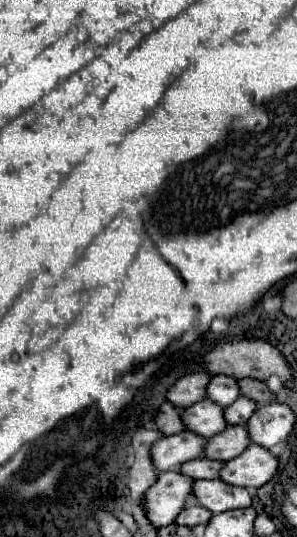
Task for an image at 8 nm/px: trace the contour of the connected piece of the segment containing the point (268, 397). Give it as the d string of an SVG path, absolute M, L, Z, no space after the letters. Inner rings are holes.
M241 378L241 380L237 380L237 384L239 384L239 392L241 392L245 398L249 398L249 400L253 400L253 402L257 402L257 404L271 404L271 402L275 400L273 392L271 392L271 390L267 388L267 384L261 382L261 380Z

